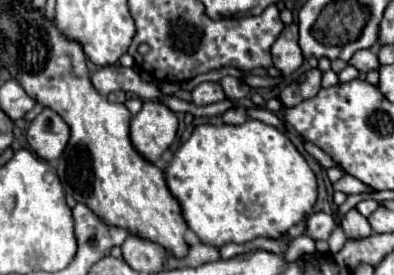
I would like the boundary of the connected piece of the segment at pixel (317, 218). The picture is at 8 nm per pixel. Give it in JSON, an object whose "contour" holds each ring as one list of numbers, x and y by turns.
{"contour":[[314,212,304,220,304,234,310,236,312,240,328,240,334,228,336,228,334,218,324,212]]}

